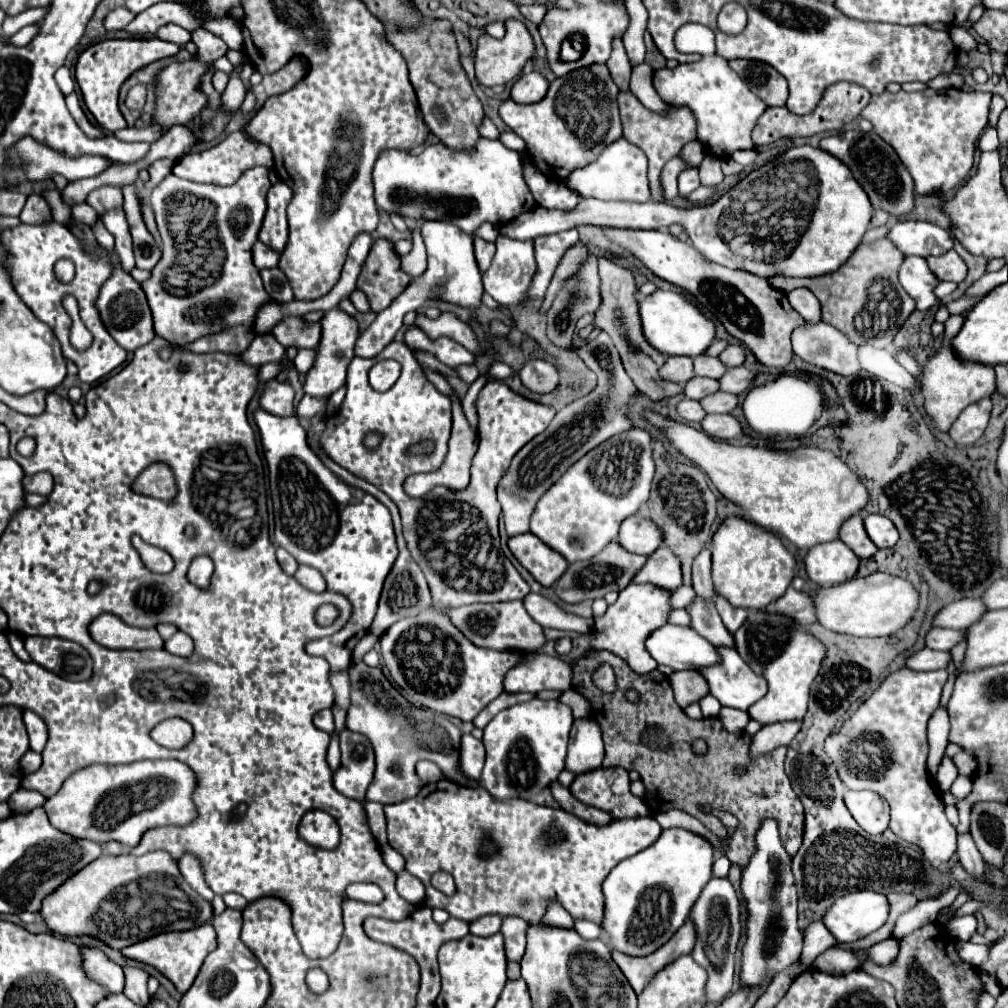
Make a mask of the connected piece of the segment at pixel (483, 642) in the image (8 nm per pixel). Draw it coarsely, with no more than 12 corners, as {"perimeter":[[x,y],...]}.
{"perimeter":[[469,604],[449,618],[475,646],[539,650],[547,638],[513,604]]}

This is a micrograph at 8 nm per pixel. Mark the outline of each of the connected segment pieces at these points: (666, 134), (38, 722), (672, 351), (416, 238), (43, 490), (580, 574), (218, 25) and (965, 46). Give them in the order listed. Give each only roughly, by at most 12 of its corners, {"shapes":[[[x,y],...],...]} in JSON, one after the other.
{"shapes":[[[617,96],[623,136],[649,160],[651,198],[663,200],[663,166],[695,140],[687,108],[647,110]],[[33,710],[23,712],[33,752],[47,744],[47,724]],[[657,290],[639,302],[643,334],[667,356],[703,354],[713,320],[697,300]],[[419,220],[412,231],[413,247],[401,258],[401,268],[412,278],[427,266]],[[50,473],[25,476],[27,493],[48,496],[54,487]],[[611,542],[555,582],[567,604],[621,592],[647,556]],[[230,16],[207,20],[203,27],[231,50],[243,50],[243,36]],[[951,28],[951,38],[957,50],[971,52],[979,42],[969,30]]]}

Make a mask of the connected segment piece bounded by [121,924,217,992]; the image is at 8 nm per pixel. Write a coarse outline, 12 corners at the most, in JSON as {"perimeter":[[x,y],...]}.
{"perimeter":[[213,926],[165,932],[121,952],[187,992],[215,950]]}

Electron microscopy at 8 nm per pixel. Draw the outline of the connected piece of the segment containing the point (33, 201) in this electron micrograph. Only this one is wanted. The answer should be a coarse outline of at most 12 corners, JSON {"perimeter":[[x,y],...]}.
{"perimeter":[[31,194],[21,212],[25,224],[53,222],[51,210],[41,210],[41,196]]}

